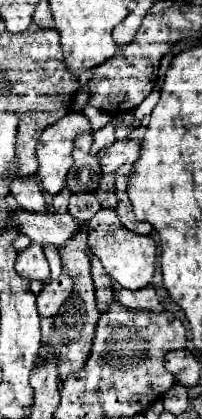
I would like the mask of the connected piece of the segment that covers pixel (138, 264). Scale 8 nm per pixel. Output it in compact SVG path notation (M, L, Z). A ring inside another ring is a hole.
M102 208L94 214L94 218L88 222L88 246L92 254L96 254L106 270L106 274L116 280L120 286L138 290L152 282L152 276L156 272L156 242L152 236L140 236L124 230L120 226L120 220L114 218L112 208Z

